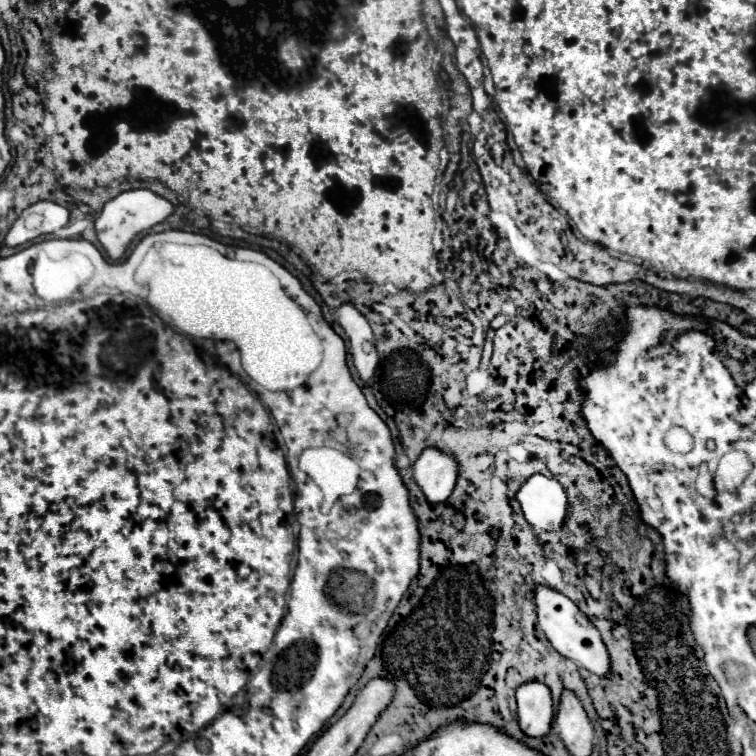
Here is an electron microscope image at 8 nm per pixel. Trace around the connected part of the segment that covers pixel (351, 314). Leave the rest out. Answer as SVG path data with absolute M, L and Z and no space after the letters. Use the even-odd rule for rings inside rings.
M346 302L338 308L338 322L342 324L348 340L350 340L350 350L354 358L354 366L360 374L360 378L366 382L372 378L378 366L378 352L374 344L374 334L372 328L362 312L356 310L352 302Z

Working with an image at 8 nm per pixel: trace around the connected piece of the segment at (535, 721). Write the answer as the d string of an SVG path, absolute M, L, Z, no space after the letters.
M524 682L516 690L518 700L518 722L524 734L544 736L550 730L554 716L552 694L544 682Z

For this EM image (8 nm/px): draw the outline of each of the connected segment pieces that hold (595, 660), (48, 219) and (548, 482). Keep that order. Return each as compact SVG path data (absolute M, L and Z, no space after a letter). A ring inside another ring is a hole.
M536 586L534 602L538 606L538 626L546 632L548 640L562 656L574 660L578 666L586 668L588 672L592 672L600 678L612 676L612 660L610 660L608 648L606 648L598 628L590 622L590 618L586 614L582 614L578 610L578 606L570 598L566 598L564 594L560 594L556 590L550 590L546 586Z
M36 202L28 206L6 234L6 246L20 246L38 236L52 234L66 226L70 212L56 202Z
M534 474L522 484L516 498L524 518L536 532L554 532L564 526L568 498L556 478Z

